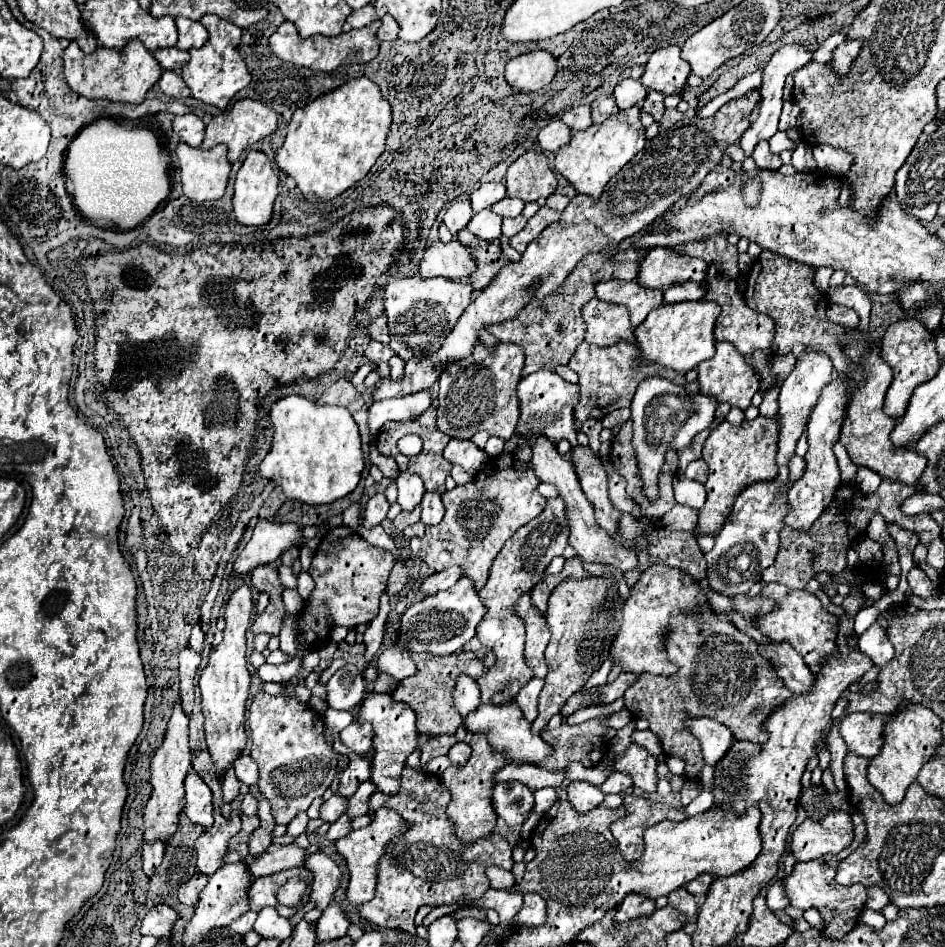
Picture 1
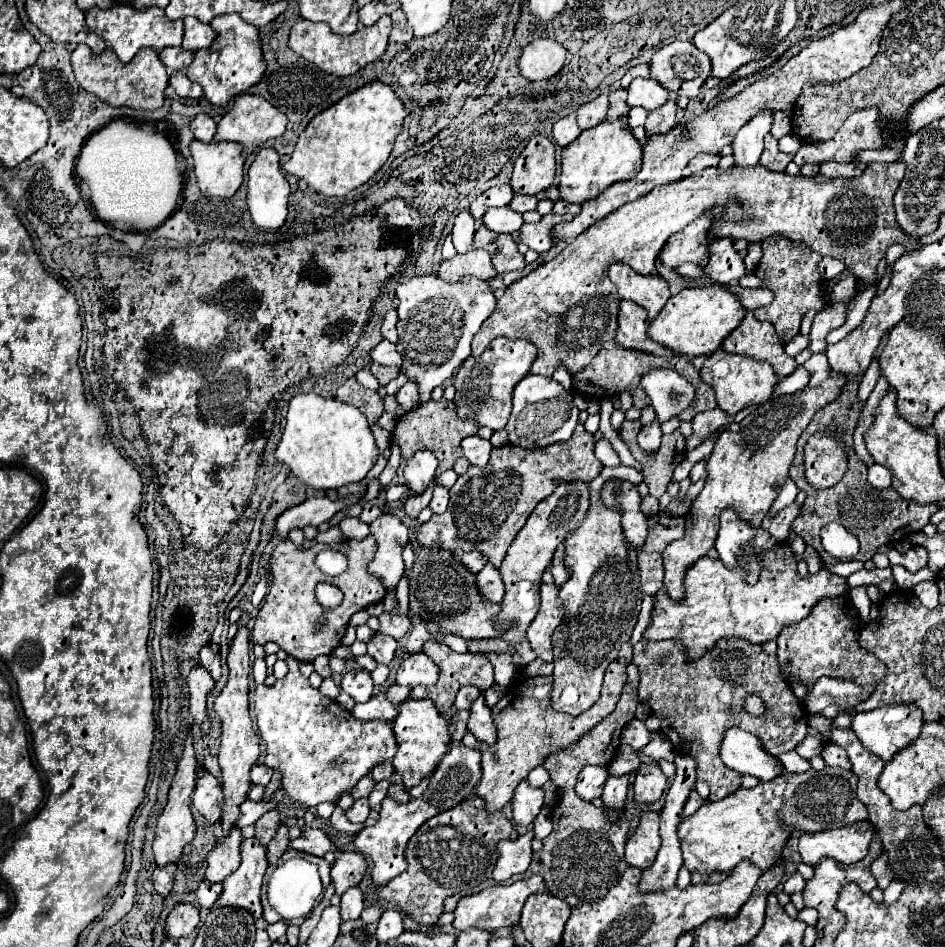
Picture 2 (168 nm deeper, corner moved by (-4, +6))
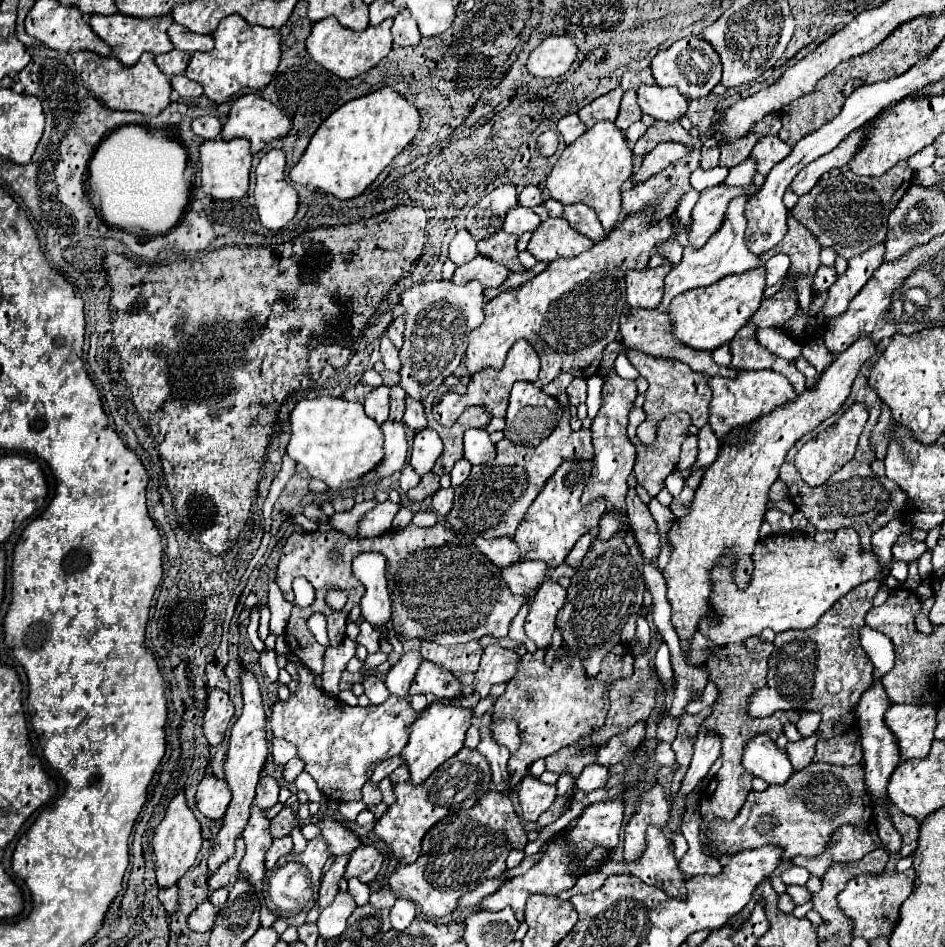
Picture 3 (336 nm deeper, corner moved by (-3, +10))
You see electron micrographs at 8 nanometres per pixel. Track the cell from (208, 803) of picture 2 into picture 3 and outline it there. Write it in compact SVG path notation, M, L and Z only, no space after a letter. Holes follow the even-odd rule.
M207 774L197 786L197 810L207 816L209 820L219 820L225 816L225 808L229 804L229 788L225 780Z

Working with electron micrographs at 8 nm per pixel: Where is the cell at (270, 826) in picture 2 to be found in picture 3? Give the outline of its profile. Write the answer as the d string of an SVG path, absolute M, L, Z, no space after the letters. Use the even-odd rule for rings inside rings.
M285 806L285 808L271 820L271 826L269 826L271 836L273 836L273 838L283 838L283 836L287 836L287 834L291 832L291 828L293 828L295 824L297 824L297 820L295 820L293 810L291 810L289 806Z

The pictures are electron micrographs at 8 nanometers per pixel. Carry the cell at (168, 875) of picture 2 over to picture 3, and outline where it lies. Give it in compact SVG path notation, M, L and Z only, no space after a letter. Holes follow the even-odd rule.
M169 886L169 888L161 888L159 890L159 900L165 906L165 910L169 914L173 914L177 910L177 886Z

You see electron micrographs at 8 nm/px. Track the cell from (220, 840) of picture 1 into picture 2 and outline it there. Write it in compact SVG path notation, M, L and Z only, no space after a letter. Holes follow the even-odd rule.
M234 828L224 842L214 846L214 850L208 854L208 868L206 868L208 882L212 884L222 882L226 876L230 876L238 868L240 844L242 844L242 832L240 828Z

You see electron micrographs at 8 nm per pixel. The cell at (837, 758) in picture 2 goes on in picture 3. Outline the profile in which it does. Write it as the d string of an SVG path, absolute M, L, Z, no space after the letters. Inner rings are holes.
M869 580L853 588L849 594L845 594L841 600L837 600L815 626L807 630L787 630L777 634L775 638L775 650L769 658L769 674L767 674L767 686L759 692L753 692L749 696L749 716L753 718L767 718L767 714L773 714L775 710L817 710L823 714L823 720L819 724L819 740L817 740L817 752L813 762L827 762L837 766L853 766L859 764L863 758L861 752L861 736L857 732L857 716L853 716L853 704L857 704L857 696L865 688L869 688L869 680L873 680L873 662L869 660L867 652L861 648L859 642L859 628L865 624L865 614L873 606L873 596L879 590L879 580Z

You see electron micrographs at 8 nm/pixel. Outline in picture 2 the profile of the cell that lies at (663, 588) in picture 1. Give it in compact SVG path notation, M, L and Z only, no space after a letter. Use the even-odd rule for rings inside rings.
M778 542L772 550L762 552L762 572L758 574L758 582L750 586L746 582L746 574L742 574L740 568L728 570L720 558L704 556L700 558L688 572L686 572L686 598L678 604L664 592L656 594L656 608L652 610L652 626L644 632L646 640L670 640L678 638L686 644L686 654L690 660L696 660L706 654L706 650L714 648L714 644L722 638L742 638L752 644L764 644L768 640L776 640L782 628L796 624L798 620L806 618L810 614L810 608L818 604L822 598L838 598L848 594L848 582L842 576L832 574L830 570L820 570L818 574L798 574L798 560L790 548L788 542Z

